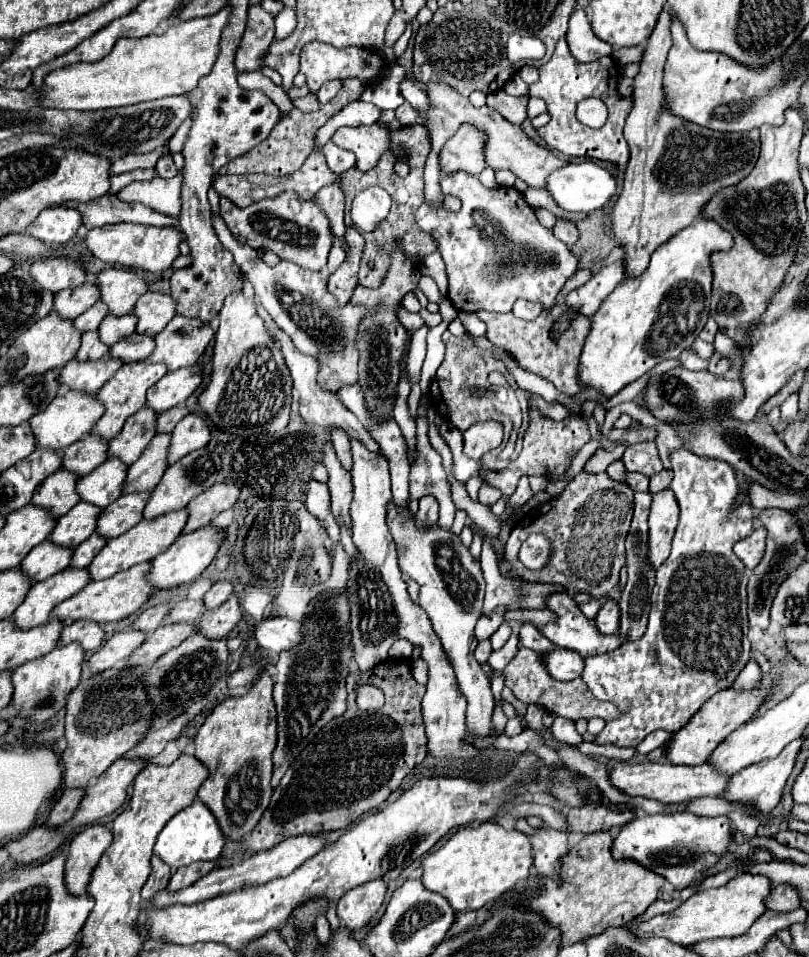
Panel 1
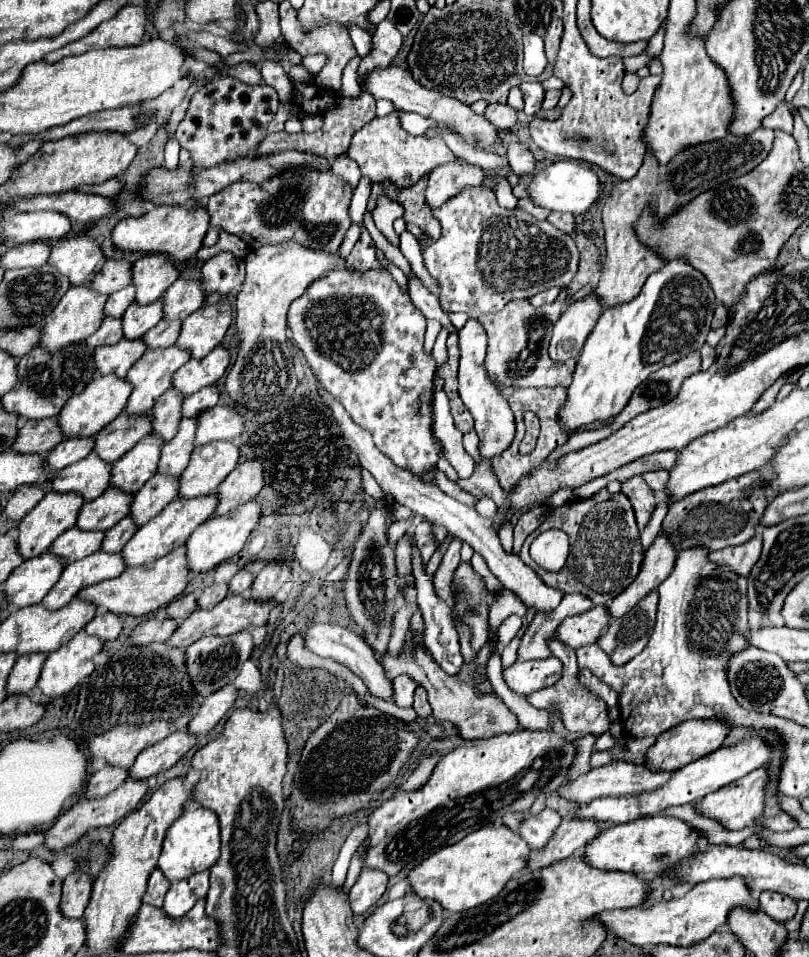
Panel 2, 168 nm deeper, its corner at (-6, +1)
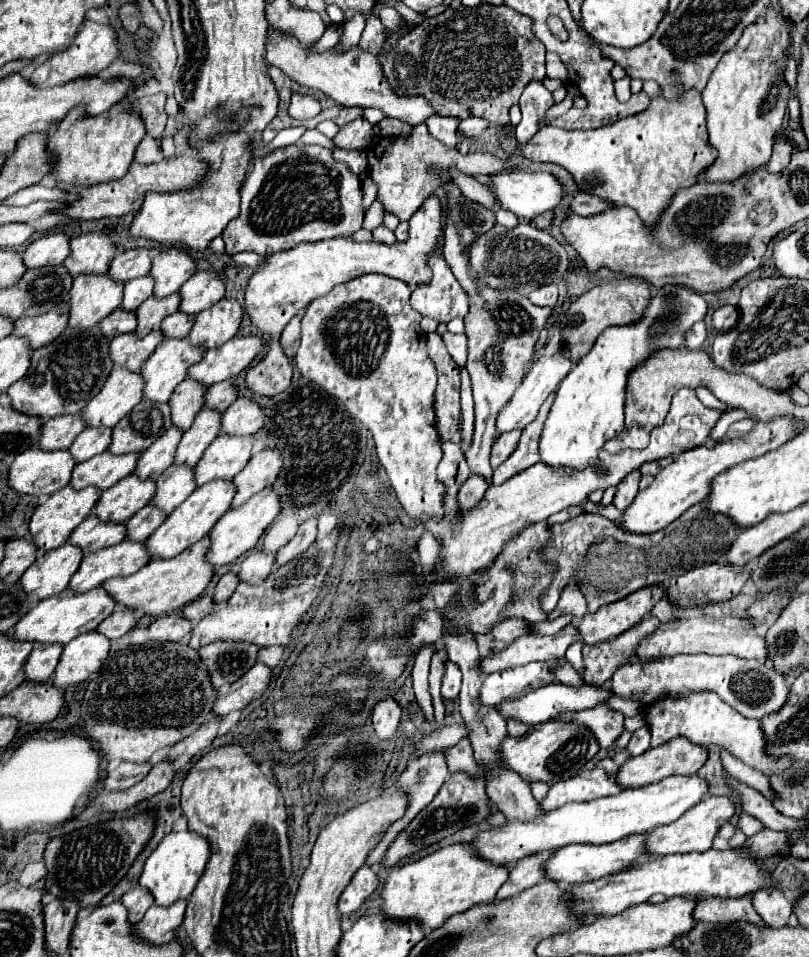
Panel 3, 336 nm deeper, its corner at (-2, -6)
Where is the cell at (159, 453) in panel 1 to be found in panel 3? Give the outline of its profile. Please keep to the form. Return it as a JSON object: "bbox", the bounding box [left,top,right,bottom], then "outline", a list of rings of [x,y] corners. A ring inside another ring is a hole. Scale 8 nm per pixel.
{"bbox":[173,407,221,467],"outline":[[[207,407],[201,409],[197,413],[191,429],[183,433],[183,437],[179,441],[179,447],[175,451],[173,465],[193,467],[201,459],[207,445],[217,437],[219,419],[221,419],[219,411],[213,411],[213,409],[207,409]]]}

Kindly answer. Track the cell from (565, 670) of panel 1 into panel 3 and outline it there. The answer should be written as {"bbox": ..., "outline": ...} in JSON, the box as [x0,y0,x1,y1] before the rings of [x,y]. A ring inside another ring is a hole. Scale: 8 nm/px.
{"bbox":[479,661,555,705],"outline":[[[537,661],[523,667],[513,667],[487,675],[479,691],[479,697],[483,705],[497,705],[505,703],[505,699],[517,699],[517,695],[525,695],[525,691],[535,691],[537,687],[545,687],[545,683],[553,681],[555,675],[549,663]]]}

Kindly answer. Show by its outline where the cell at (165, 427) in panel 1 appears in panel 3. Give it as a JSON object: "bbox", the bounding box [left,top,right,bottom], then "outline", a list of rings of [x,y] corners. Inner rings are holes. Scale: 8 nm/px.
{"bbox":[205,381,237,411],"outline":[[[223,381],[223,383],[215,383],[211,387],[207,387],[205,391],[205,405],[209,409],[217,409],[217,411],[225,411],[229,407],[229,403],[233,403],[237,399],[237,387],[235,381]]]}

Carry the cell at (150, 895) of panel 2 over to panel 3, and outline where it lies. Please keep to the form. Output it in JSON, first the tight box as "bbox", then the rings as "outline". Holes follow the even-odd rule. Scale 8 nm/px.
{"bbox":[121,885,153,923],"outline":[[[135,885],[121,897],[121,903],[129,909],[129,921],[137,923],[137,919],[141,919],[141,915],[145,915],[145,911],[153,905],[153,895],[149,895],[149,891],[145,891],[143,887]]]}

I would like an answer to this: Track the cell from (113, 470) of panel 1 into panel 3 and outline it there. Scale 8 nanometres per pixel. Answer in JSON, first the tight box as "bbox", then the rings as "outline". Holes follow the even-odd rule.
{"bbox":[133,427,183,481],"outline":[[[169,427],[169,431],[165,431],[165,435],[161,435],[161,439],[157,439],[151,447],[147,447],[145,451],[139,453],[133,475],[137,475],[139,479],[155,481],[173,463],[173,455],[175,455],[181,435],[183,433],[177,427]]]}

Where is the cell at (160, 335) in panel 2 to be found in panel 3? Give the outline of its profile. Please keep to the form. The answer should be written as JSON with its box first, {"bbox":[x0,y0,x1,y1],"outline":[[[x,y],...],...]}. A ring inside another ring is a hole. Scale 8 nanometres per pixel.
{"bbox":[159,311,195,339],"outline":[[[177,311],[177,313],[169,315],[167,319],[163,319],[159,329],[161,329],[165,339],[183,339],[183,337],[189,335],[189,331],[193,327],[193,321],[195,321],[195,317]]]}

